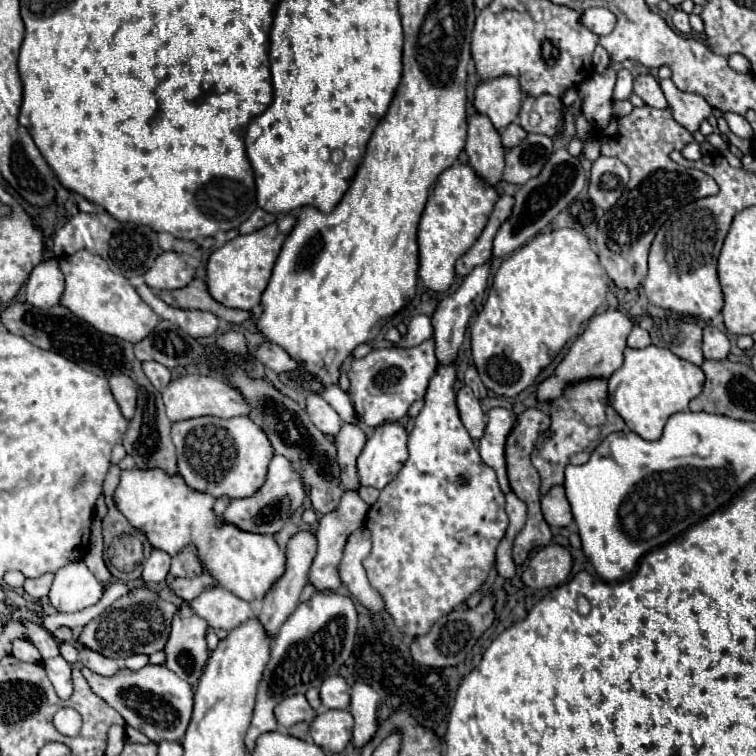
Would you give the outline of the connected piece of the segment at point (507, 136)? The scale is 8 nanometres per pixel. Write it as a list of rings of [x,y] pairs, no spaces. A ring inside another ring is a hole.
[[[509,124],[507,128],[499,130],[499,134],[501,134],[503,148],[515,148],[527,136],[527,132],[519,124]]]

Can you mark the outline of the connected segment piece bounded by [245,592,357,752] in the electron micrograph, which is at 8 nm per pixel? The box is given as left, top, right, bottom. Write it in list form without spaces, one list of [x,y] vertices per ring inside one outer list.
[[[317,592],[309,602],[299,604],[297,610],[289,616],[289,620],[281,626],[277,638],[271,644],[271,658],[263,670],[263,678],[257,688],[255,710],[251,718],[249,732],[245,736],[245,746],[251,752],[255,748],[255,740],[265,734],[277,730],[273,710],[279,704],[279,698],[303,694],[309,688],[319,688],[329,674],[337,674],[337,670],[345,664],[353,650],[353,638],[357,632],[357,610],[349,596],[337,592]]]

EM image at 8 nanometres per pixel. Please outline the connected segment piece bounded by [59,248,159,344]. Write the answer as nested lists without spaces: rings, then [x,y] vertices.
[[[81,248],[73,256],[61,258],[59,268],[65,276],[65,292],[59,304],[67,306],[77,318],[95,326],[95,330],[135,344],[143,340],[159,322],[159,316],[141,300],[125,276],[115,274],[99,254]]]

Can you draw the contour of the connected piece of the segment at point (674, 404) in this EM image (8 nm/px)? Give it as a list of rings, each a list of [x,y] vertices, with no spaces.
[[[625,348],[623,366],[609,378],[609,400],[633,432],[645,440],[659,440],[667,418],[687,410],[687,404],[701,394],[703,382],[705,374],[699,366],[675,356],[667,348]]]

